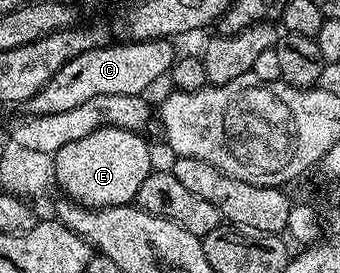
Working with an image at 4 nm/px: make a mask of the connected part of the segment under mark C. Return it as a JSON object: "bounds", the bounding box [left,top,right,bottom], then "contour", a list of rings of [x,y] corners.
{"bounds":[26,38,178,115],"contour":[[[153,38],[150,42],[117,41],[117,46],[105,44],[80,53],[68,61],[35,95],[26,108],[31,115],[53,115],[68,112],[91,97],[104,95],[143,95],[148,86],[171,71],[178,51],[171,41]]]}

